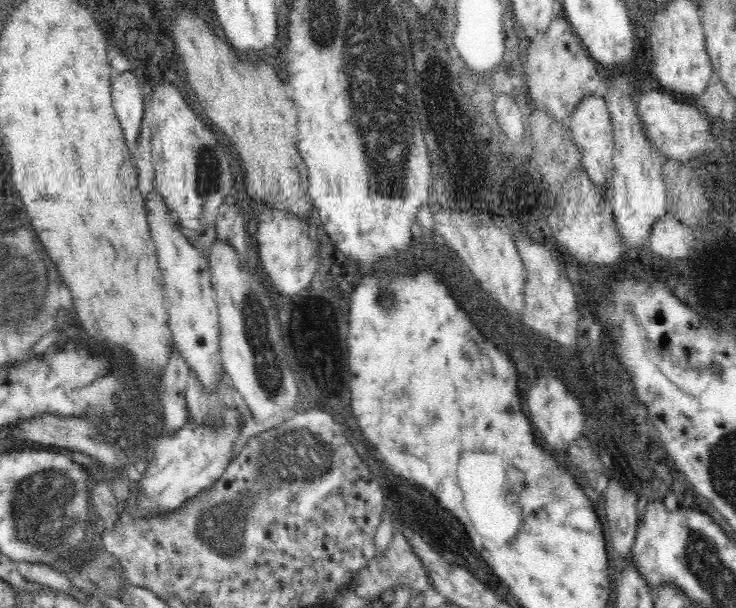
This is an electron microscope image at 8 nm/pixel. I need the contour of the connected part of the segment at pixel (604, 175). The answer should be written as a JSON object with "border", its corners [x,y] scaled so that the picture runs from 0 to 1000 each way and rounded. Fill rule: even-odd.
{"border":[[[804,153],[793,158],[774,184],[772,202],[789,253],[789,270],[802,293],[813,303],[827,298],[836,234],[830,184],[826,181],[821,160],[807,158]]]}

